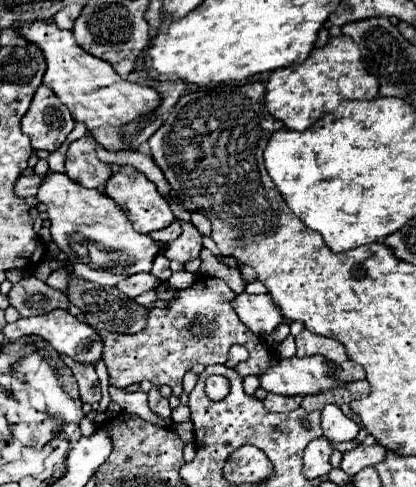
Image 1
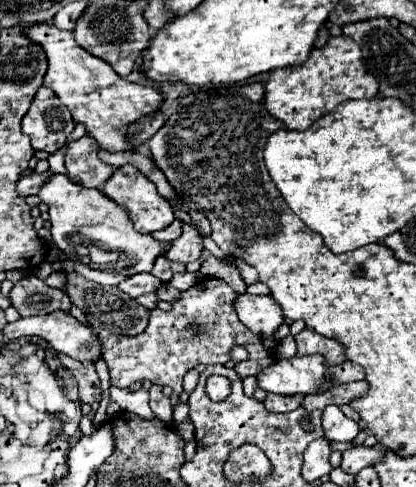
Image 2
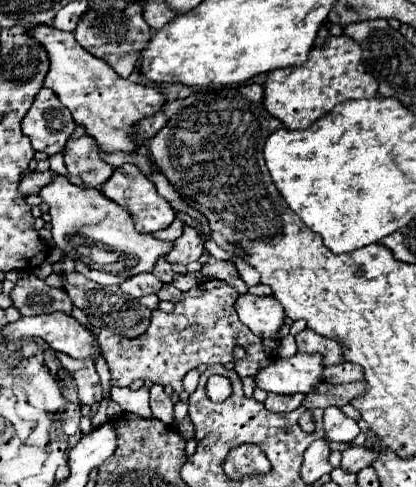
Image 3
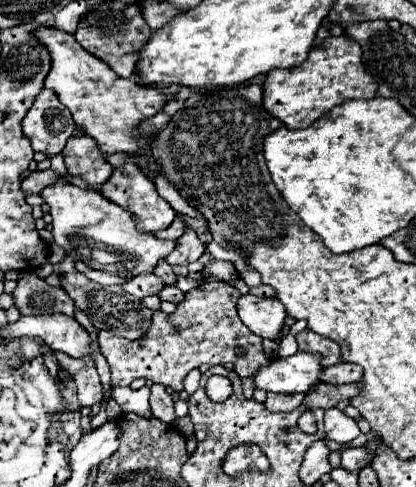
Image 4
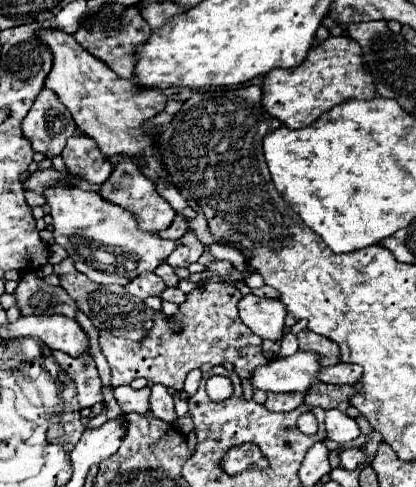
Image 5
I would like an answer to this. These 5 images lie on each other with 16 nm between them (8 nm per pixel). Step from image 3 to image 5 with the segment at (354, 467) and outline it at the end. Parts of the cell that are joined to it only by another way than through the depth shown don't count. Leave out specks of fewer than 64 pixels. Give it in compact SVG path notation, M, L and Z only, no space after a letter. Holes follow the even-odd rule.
M362 448L340 450L340 466L344 470L356 470L362 462L364 462L364 450Z

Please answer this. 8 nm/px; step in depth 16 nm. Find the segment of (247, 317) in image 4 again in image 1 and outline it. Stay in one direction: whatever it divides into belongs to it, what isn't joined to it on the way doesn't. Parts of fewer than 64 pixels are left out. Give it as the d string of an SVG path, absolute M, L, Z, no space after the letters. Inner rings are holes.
M238 294L232 300L232 308L236 310L238 318L260 338L272 334L284 320L280 308L276 308L272 296L268 294Z

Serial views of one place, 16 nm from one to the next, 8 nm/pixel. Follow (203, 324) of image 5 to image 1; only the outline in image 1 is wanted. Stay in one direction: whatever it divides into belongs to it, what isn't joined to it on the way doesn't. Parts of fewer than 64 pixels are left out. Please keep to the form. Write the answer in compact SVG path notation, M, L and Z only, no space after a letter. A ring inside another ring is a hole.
M200 276L194 286L190 286L188 290L180 290L178 298L170 302L168 310L150 310L148 324L146 324L144 332L138 332L134 336L128 336L128 334L108 334L108 336L104 336L104 340L102 340L104 342L102 360L108 366L110 384L116 386L116 388L126 388L134 382L150 380L152 384L168 384L172 388L172 392L176 396L180 396L182 394L182 378L194 364L226 364L228 350L234 344L242 344L250 352L250 358L236 366L236 372L242 378L250 376L250 374L262 374L266 368L276 364L276 358L270 358L270 352L266 350L262 340L256 334L252 334L240 322L240 318L236 316L236 312L230 304L232 296L236 296L236 292L224 280Z

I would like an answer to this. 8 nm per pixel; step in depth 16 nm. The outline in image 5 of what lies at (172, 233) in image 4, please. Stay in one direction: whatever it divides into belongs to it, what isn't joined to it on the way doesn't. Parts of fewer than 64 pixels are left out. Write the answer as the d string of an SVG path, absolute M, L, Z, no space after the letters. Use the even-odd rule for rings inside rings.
M176 214L172 226L166 228L166 230L162 230L162 232L158 232L158 236L160 236L160 238L168 238L168 240L178 240L178 238L182 238L188 230L190 230L190 224L188 224L186 216Z

